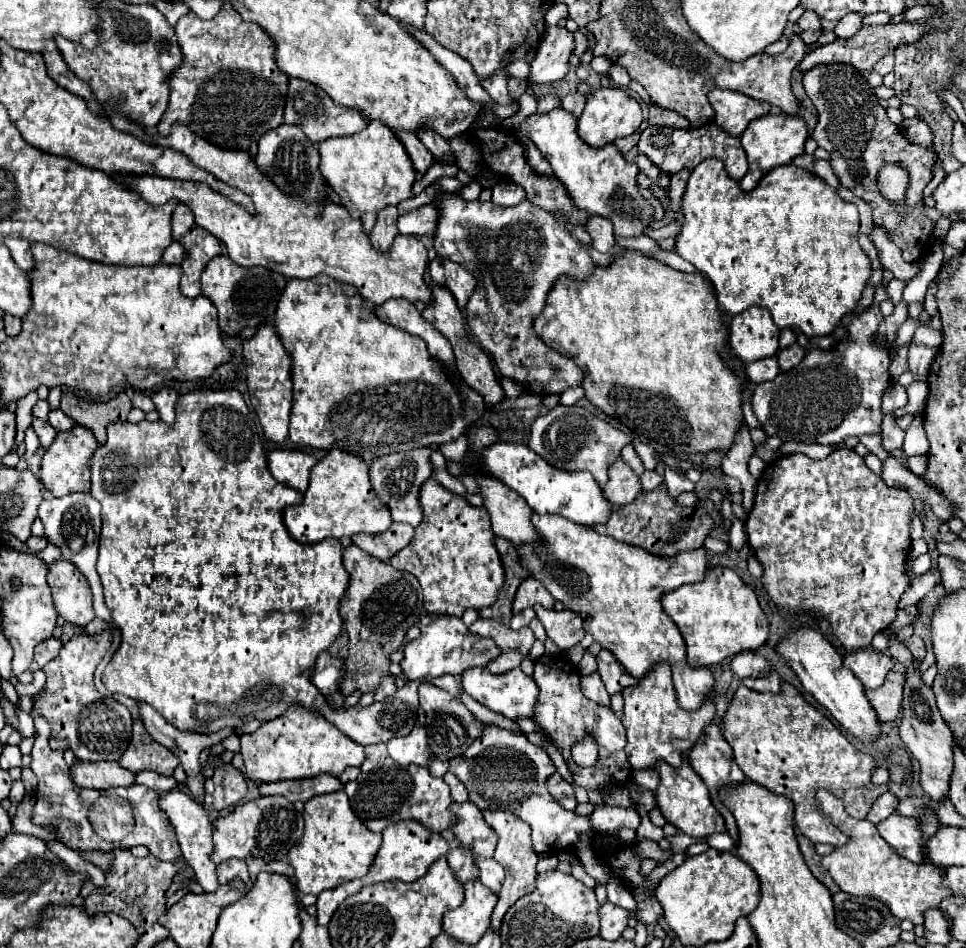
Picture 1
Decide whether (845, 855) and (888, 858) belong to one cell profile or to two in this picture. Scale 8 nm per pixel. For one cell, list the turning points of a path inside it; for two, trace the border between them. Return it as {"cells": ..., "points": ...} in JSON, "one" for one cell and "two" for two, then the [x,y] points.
{"cells":"one","points":[[867,848]]}

